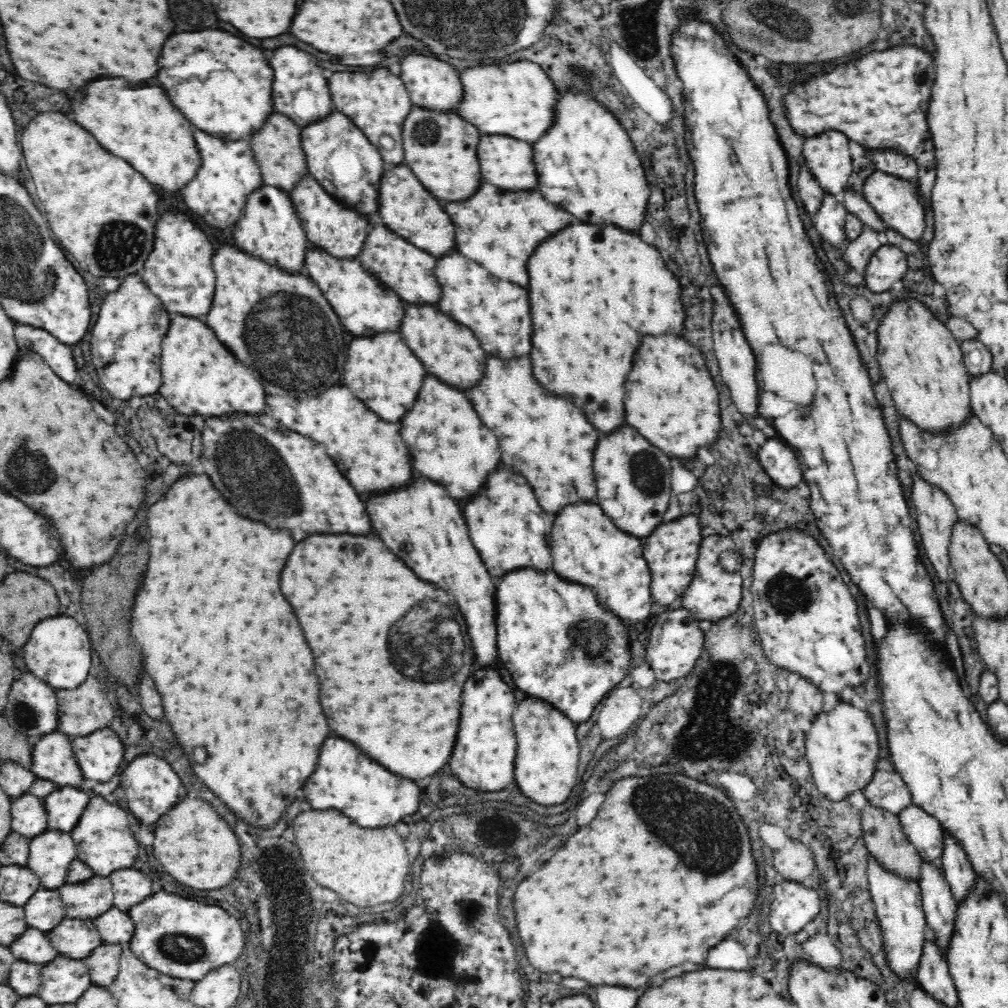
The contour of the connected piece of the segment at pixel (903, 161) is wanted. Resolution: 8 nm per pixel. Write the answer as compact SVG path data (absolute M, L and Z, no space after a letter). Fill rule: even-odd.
M890 149L862 153L867 155L870 160L874 160L877 170L887 172L888 174L900 177L906 181L910 181L910 183L916 187L918 200L922 203L924 212L928 207L930 207L924 198L922 191L920 191L918 179L921 169L914 160L914 157L905 155L904 153L891 151Z

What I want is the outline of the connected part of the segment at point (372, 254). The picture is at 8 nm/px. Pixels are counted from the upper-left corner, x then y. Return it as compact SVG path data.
M376 214L373 220L376 220L377 223L370 228L364 241L363 250L358 256L362 267L374 273L381 284L396 292L402 302L410 305L434 304L436 306L441 296L441 287L434 272L436 258L409 243L400 235L392 233L380 222L381 216L379 214Z

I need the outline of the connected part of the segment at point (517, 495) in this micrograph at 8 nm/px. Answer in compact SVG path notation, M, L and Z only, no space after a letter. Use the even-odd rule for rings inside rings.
M498 468L488 478L486 488L466 506L464 518L470 530L470 540L480 552L484 566L494 581L500 582L505 574L518 569L545 573L553 568L548 536L552 532L554 518L538 506L532 488L512 470Z

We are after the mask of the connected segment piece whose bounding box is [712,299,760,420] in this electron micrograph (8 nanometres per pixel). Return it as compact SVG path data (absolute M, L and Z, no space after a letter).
M726 299L724 304L716 304L713 301L712 317L713 342L716 359L720 368L722 380L730 390L732 400L736 404L736 409L748 420L755 419L759 416L757 411L757 402L759 398L760 384L757 378L757 359L755 358L744 333L740 327L740 321L734 313L734 307Z

